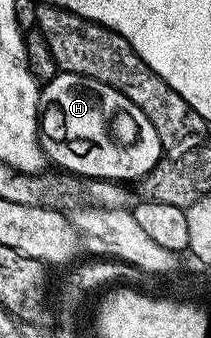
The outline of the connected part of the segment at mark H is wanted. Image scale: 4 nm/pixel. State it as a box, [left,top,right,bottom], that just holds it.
[39,71,163,181]

